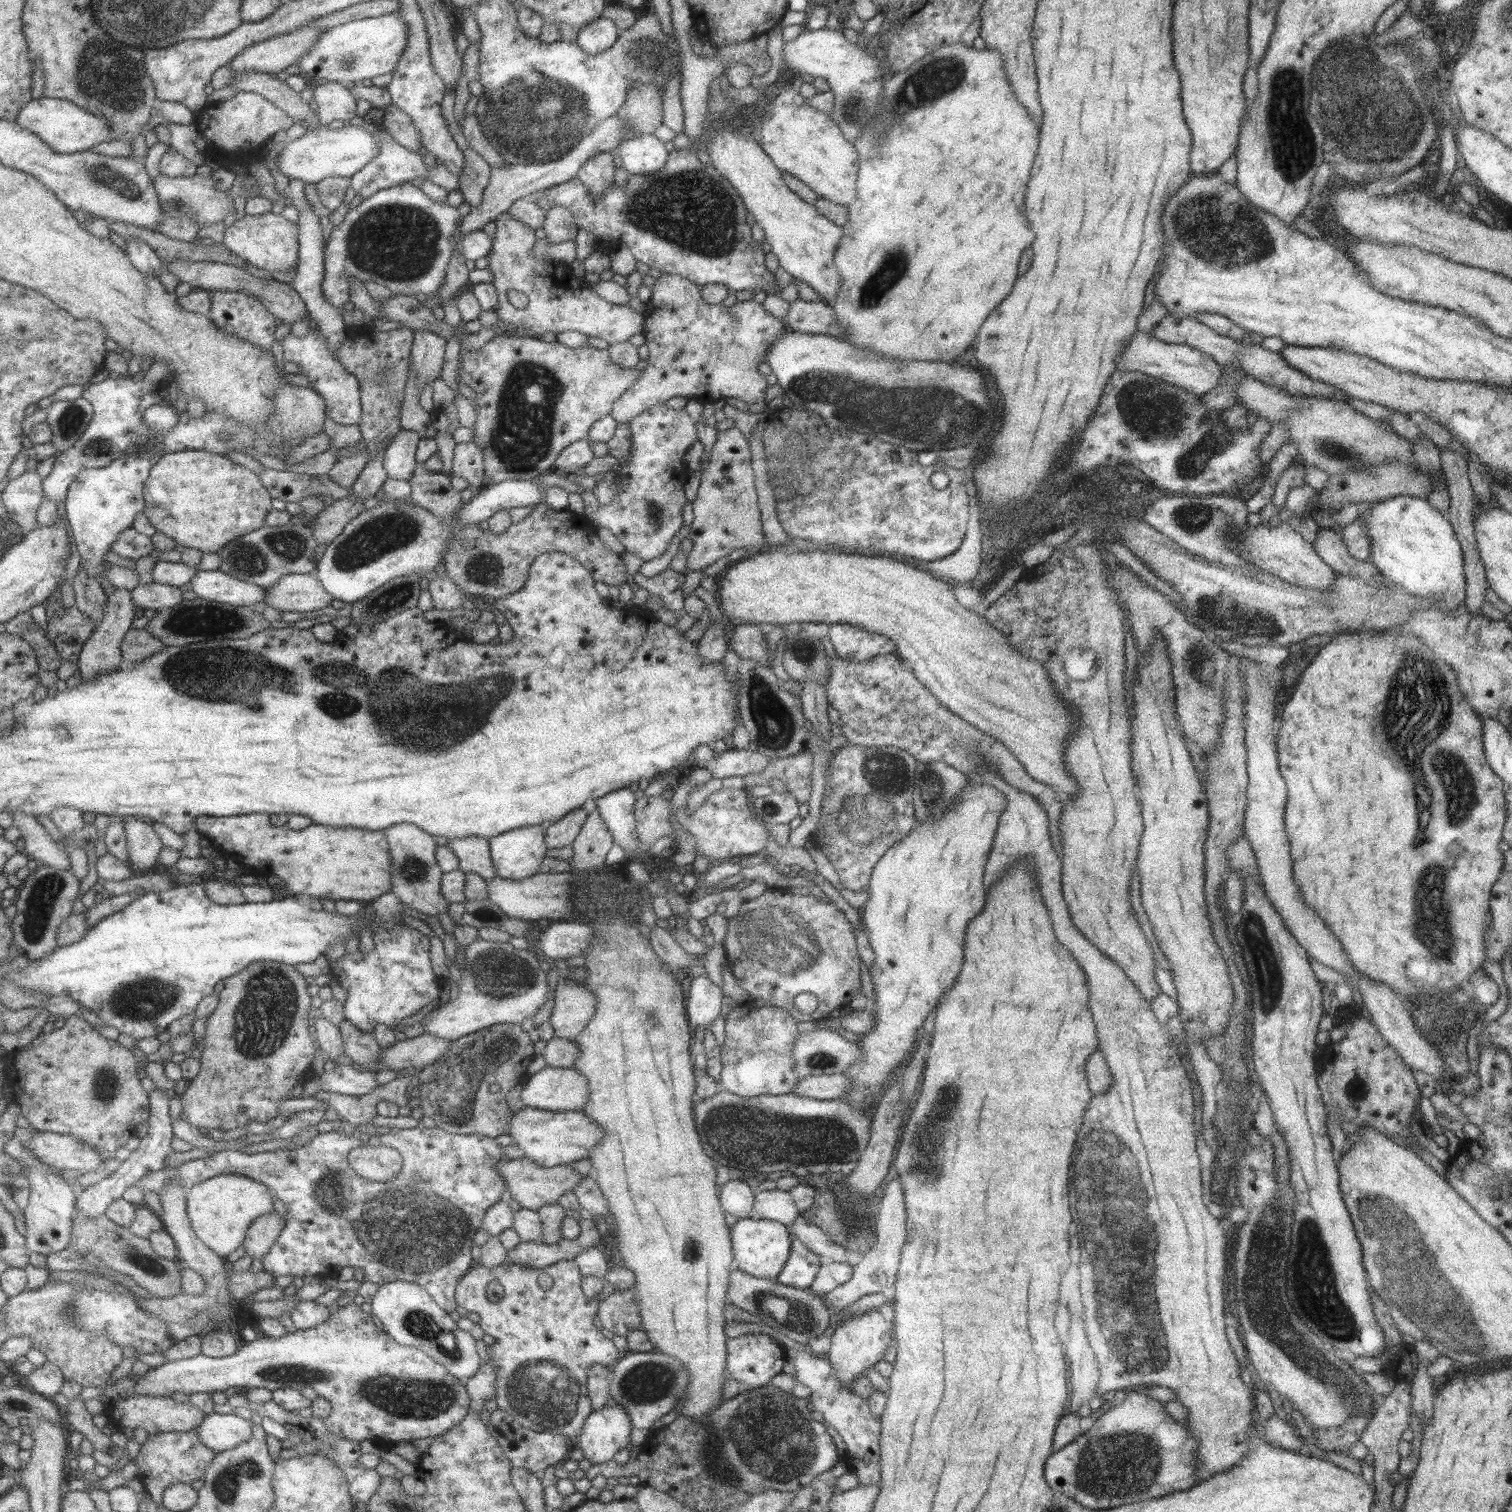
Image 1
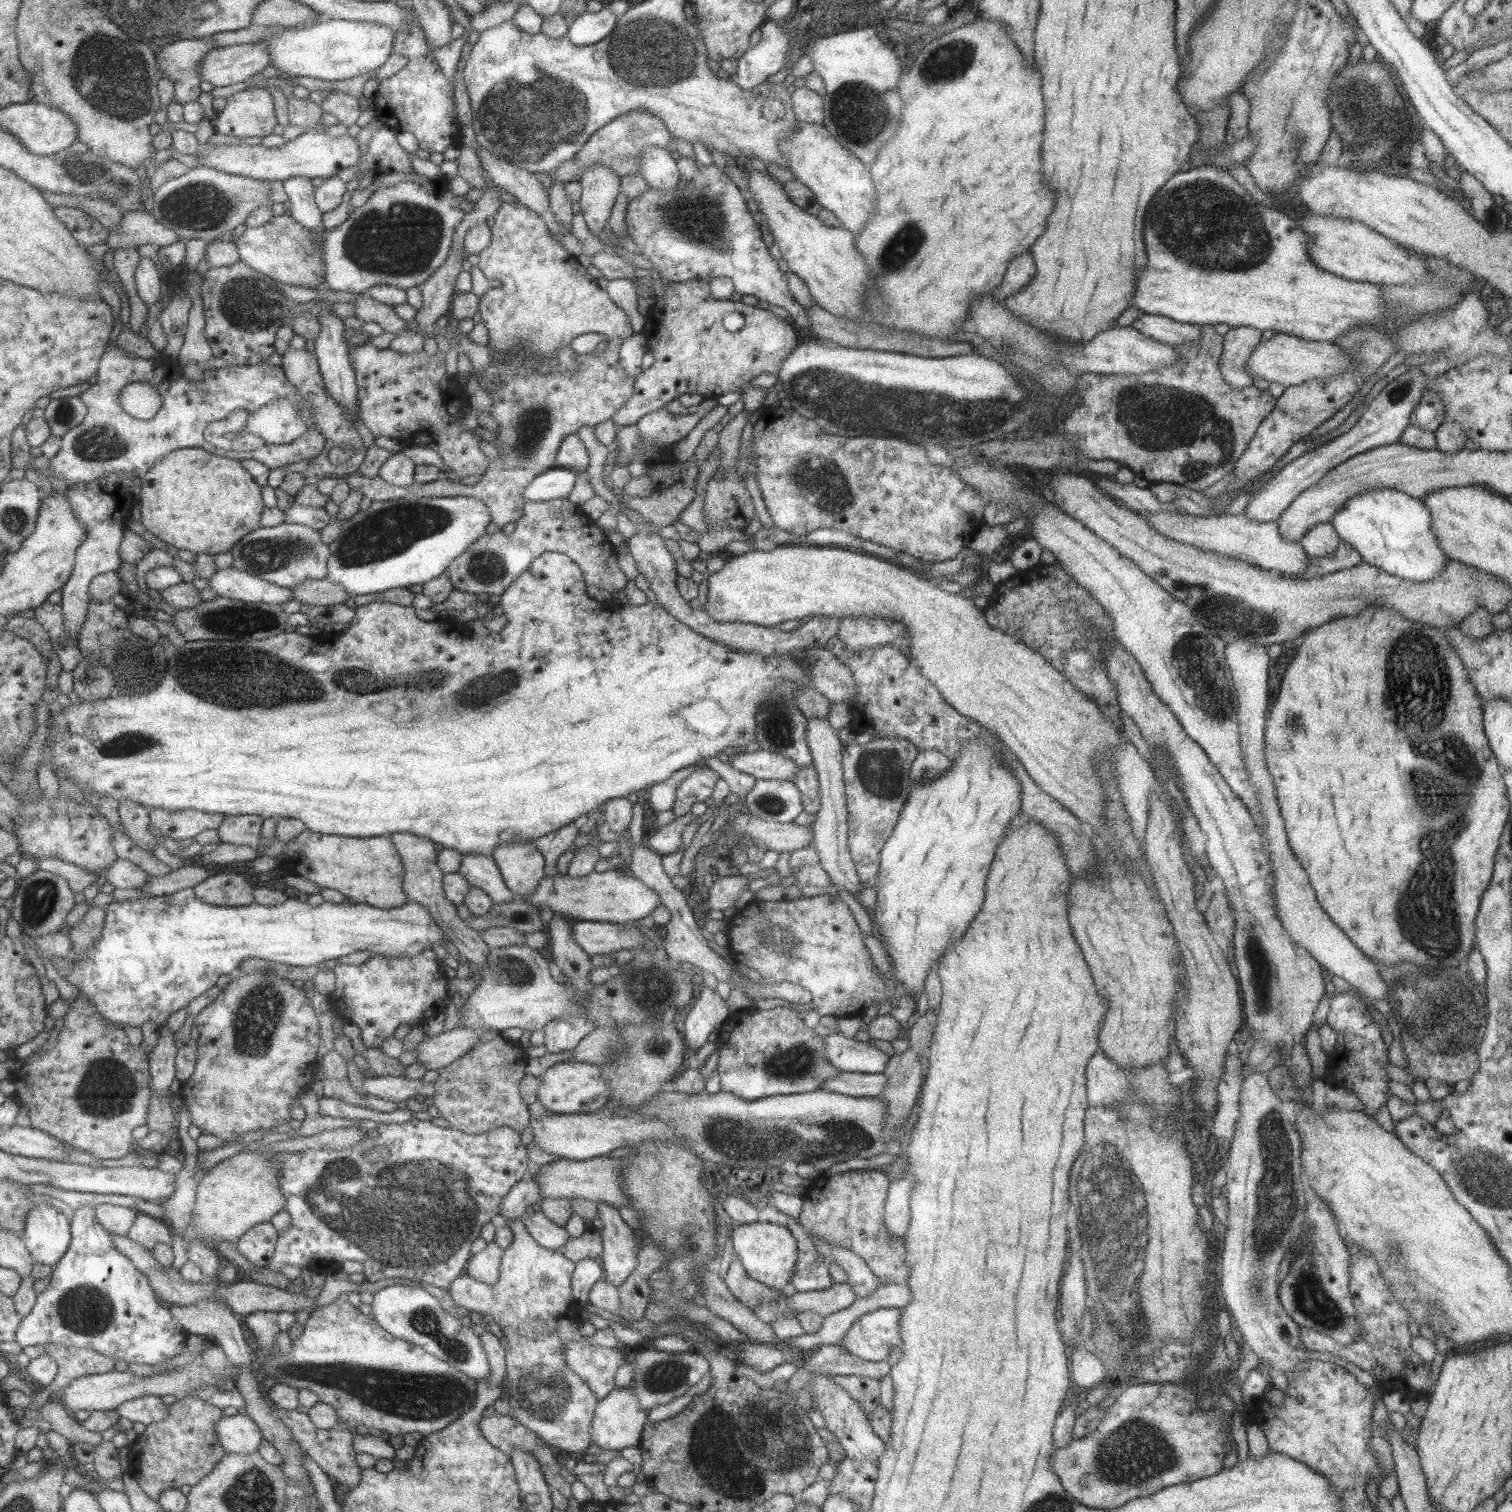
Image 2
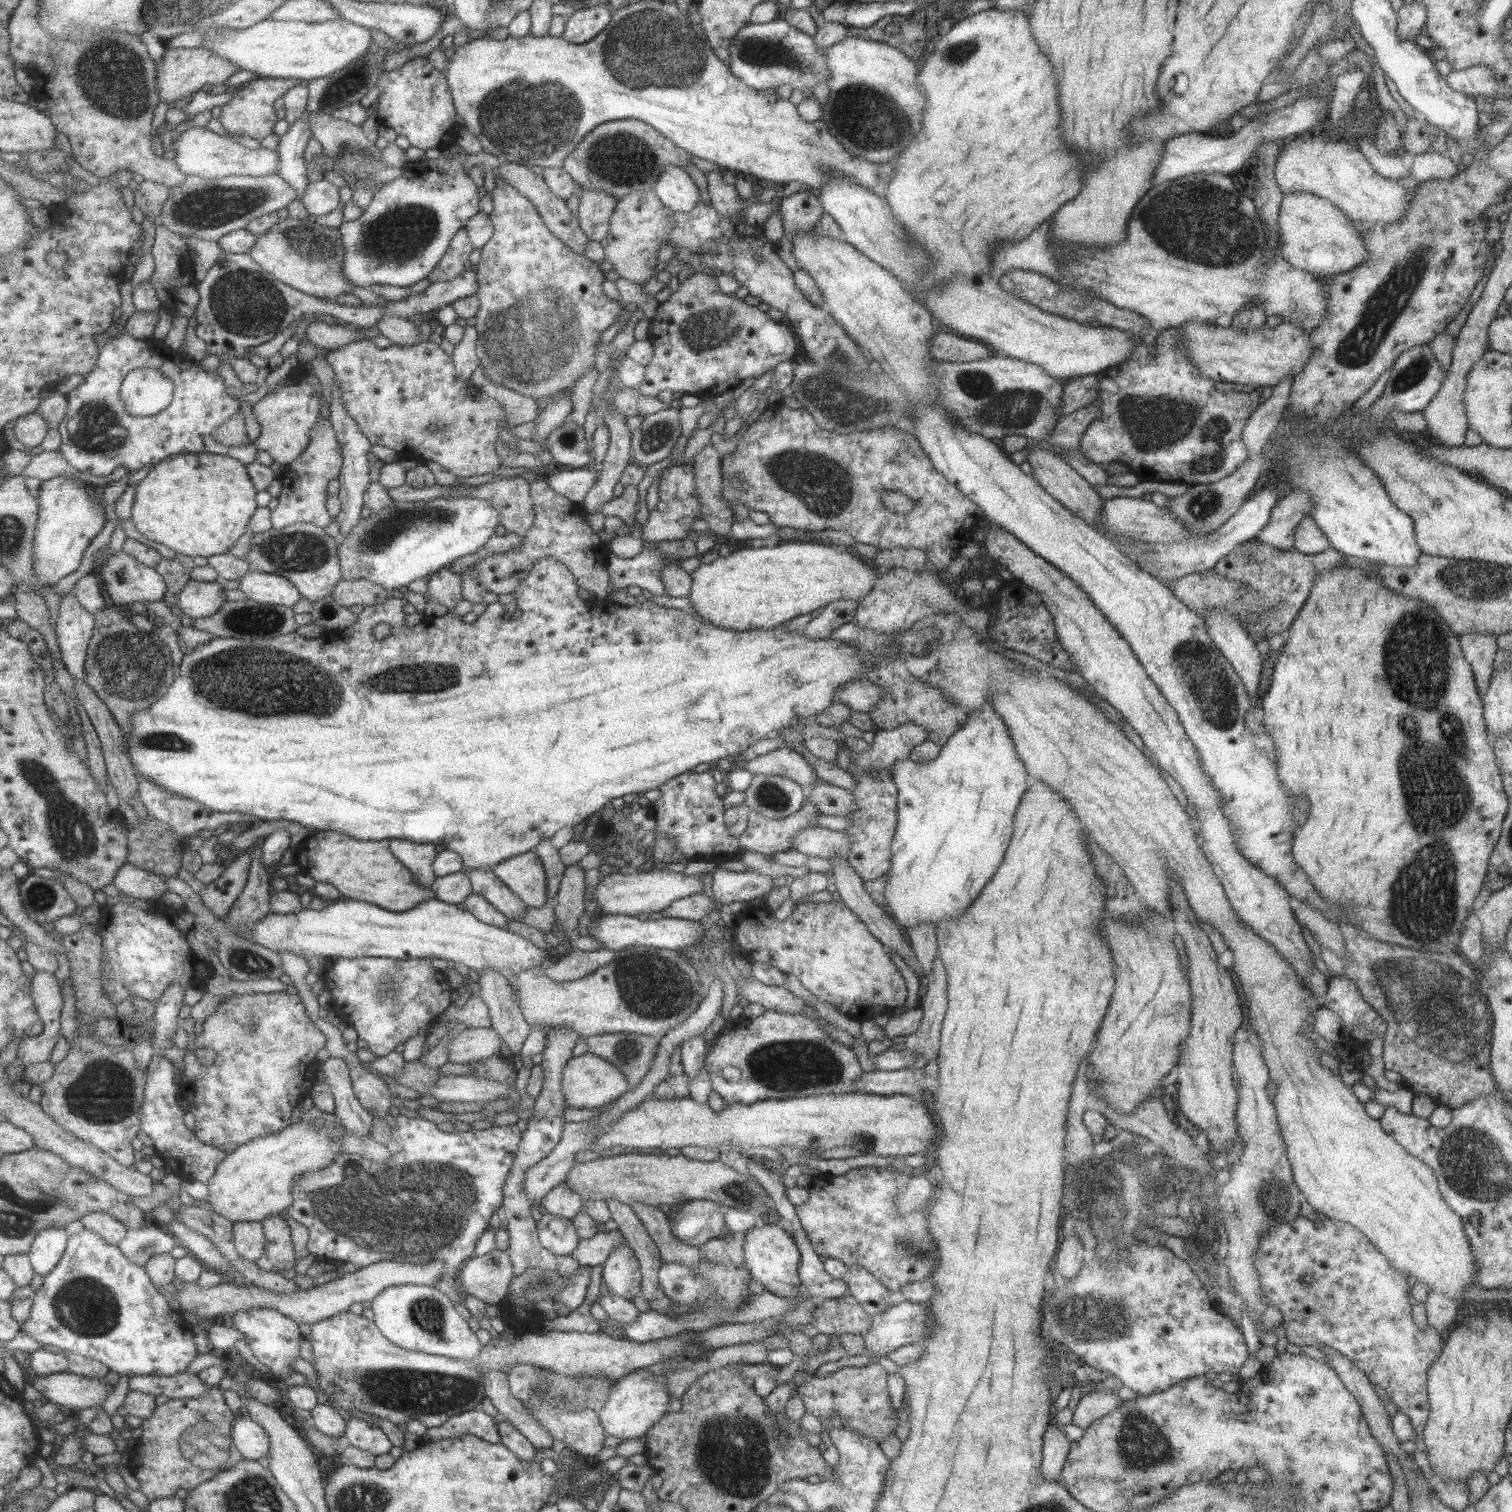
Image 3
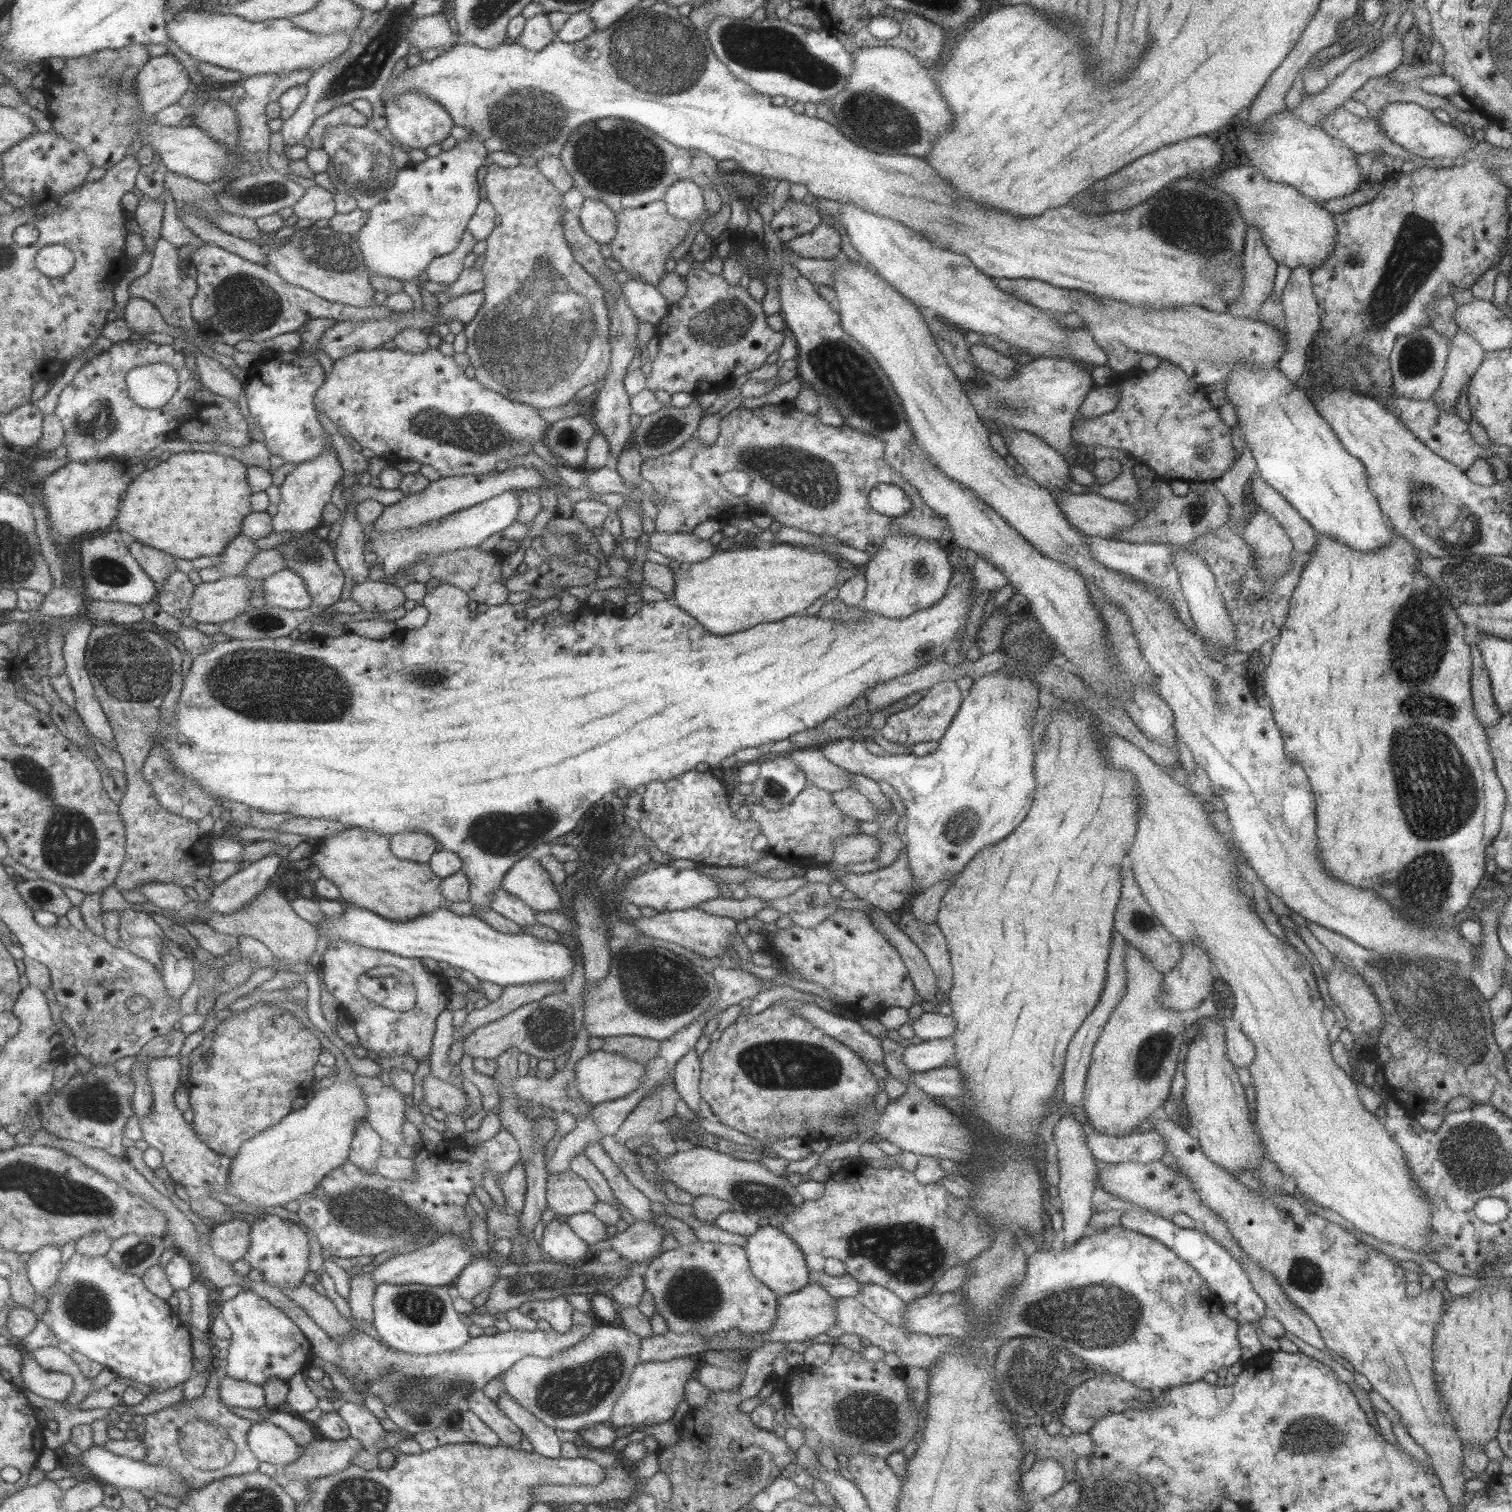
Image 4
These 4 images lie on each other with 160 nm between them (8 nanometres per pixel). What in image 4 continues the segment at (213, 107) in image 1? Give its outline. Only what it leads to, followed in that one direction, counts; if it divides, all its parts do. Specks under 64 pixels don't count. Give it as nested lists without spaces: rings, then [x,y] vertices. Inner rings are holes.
[[[307,68],[297,69],[293,72],[281,74],[264,74],[248,77],[241,82],[245,89],[245,94],[235,106],[238,110],[240,129],[242,130],[241,145],[248,151],[260,157],[262,152],[267,152],[271,148],[271,137],[273,132],[269,130],[267,122],[267,104],[278,101],[283,94],[297,85],[305,85],[313,75],[313,70]]]

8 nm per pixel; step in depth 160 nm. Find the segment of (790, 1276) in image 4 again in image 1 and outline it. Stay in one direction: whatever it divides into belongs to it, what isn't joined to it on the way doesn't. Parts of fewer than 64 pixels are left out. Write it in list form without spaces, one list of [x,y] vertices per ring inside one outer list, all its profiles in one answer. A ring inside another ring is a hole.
[[[738,1219],[730,1228],[731,1252],[738,1269],[757,1279],[774,1280],[789,1257],[792,1237],[781,1222],[767,1219]]]

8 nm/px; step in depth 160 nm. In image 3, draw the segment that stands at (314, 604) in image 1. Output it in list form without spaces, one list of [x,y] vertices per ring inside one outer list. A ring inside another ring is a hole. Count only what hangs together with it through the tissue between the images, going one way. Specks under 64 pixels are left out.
[[[365,579],[341,580],[334,586],[334,592],[330,596],[341,606],[349,607],[353,604],[371,606],[385,602],[389,591]]]

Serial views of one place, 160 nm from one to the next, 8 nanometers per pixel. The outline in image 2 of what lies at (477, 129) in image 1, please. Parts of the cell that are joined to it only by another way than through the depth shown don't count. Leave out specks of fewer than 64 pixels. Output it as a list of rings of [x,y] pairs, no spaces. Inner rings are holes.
[[[480,146],[477,148],[477,153],[480,166],[494,186],[503,188],[523,206],[542,217],[542,221],[551,234],[566,234],[551,212],[547,191],[537,180],[536,174],[513,166],[510,162],[493,156]]]

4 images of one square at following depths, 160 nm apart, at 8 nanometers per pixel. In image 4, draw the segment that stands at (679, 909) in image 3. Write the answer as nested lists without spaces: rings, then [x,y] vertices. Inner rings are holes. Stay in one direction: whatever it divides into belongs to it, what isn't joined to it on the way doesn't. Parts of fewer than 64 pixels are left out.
[[[721,896],[698,904],[706,913],[734,918],[736,921],[755,916],[762,908],[767,908],[769,901],[762,898],[747,897],[743,900],[723,898]]]

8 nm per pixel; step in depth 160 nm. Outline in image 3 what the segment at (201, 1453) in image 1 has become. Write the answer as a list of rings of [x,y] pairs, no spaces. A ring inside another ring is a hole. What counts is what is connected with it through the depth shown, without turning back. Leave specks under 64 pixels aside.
[[[219,1385],[212,1386],[210,1391],[197,1398],[174,1398],[166,1403],[159,1405],[152,1414],[152,1417],[142,1421],[142,1437],[137,1440],[133,1448],[133,1459],[130,1465],[131,1473],[139,1480],[140,1490],[146,1495],[150,1503],[161,1498],[175,1497],[177,1490],[184,1488],[192,1491],[202,1485],[205,1481],[211,1480],[217,1476],[223,1468],[234,1468],[241,1464],[246,1458],[239,1452],[236,1446],[233,1446],[234,1422],[238,1420],[236,1411],[231,1410],[225,1402],[223,1389]],[[207,1422],[207,1434],[217,1434],[225,1436],[223,1444],[229,1444],[229,1460],[223,1462],[221,1466],[213,1470],[205,1470],[197,1466],[193,1460],[185,1458],[183,1448],[181,1448],[181,1436],[193,1426],[205,1424]],[[213,1428],[213,1430],[209,1430]]]

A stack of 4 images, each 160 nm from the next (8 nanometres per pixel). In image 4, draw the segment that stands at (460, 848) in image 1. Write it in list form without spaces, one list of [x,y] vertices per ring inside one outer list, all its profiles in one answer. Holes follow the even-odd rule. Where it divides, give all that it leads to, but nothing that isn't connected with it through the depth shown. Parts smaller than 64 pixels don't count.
[[[501,888],[492,894],[490,908],[520,927],[531,926],[536,922],[535,913],[531,907]]]

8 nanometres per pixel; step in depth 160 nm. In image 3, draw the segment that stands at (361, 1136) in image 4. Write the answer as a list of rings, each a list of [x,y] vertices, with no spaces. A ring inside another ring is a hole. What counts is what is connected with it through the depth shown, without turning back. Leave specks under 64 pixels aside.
[[[328,1057],[321,1062],[320,1069],[325,1076],[325,1084],[334,1098],[333,1115],[346,1132],[356,1136],[370,1135],[373,1115],[367,1112],[354,1097],[348,1064],[338,1057]]]

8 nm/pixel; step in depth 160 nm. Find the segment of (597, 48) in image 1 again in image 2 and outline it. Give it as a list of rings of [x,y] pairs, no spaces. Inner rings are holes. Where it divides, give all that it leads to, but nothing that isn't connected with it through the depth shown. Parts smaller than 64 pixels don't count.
[[[601,7],[597,12],[583,11],[570,20],[566,37],[571,44],[587,46],[595,44],[614,29],[617,17],[609,7]]]

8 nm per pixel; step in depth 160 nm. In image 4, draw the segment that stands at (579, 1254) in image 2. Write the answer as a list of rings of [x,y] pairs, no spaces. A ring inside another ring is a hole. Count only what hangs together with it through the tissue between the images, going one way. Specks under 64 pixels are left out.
[[[635,1219],[625,1231],[617,1232],[613,1237],[606,1237],[605,1241],[595,1245],[587,1246],[587,1257],[593,1260],[600,1251],[611,1249],[632,1264],[643,1264],[659,1254],[664,1236],[661,1226],[655,1228]]]

